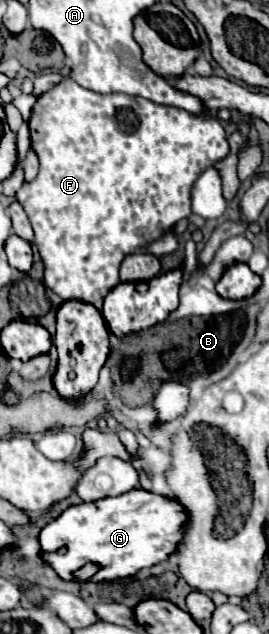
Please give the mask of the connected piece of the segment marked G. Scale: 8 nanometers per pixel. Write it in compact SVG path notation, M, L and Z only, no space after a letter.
M134 488L122 496L70 506L58 518L48 522L40 532L42 558L64 580L76 580L74 572L88 562L98 562L102 566L92 578L94 582L128 578L142 568L168 560L168 556L178 550L186 524L188 514L178 500Z

